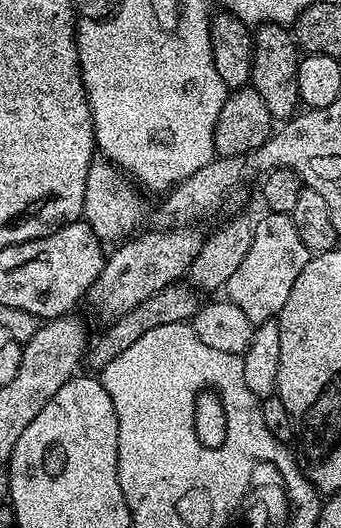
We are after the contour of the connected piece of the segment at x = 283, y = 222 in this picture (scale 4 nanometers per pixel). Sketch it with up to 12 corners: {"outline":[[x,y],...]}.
{"outline":[[292,214],[254,222],[227,284],[255,325],[276,320],[311,252]]}

